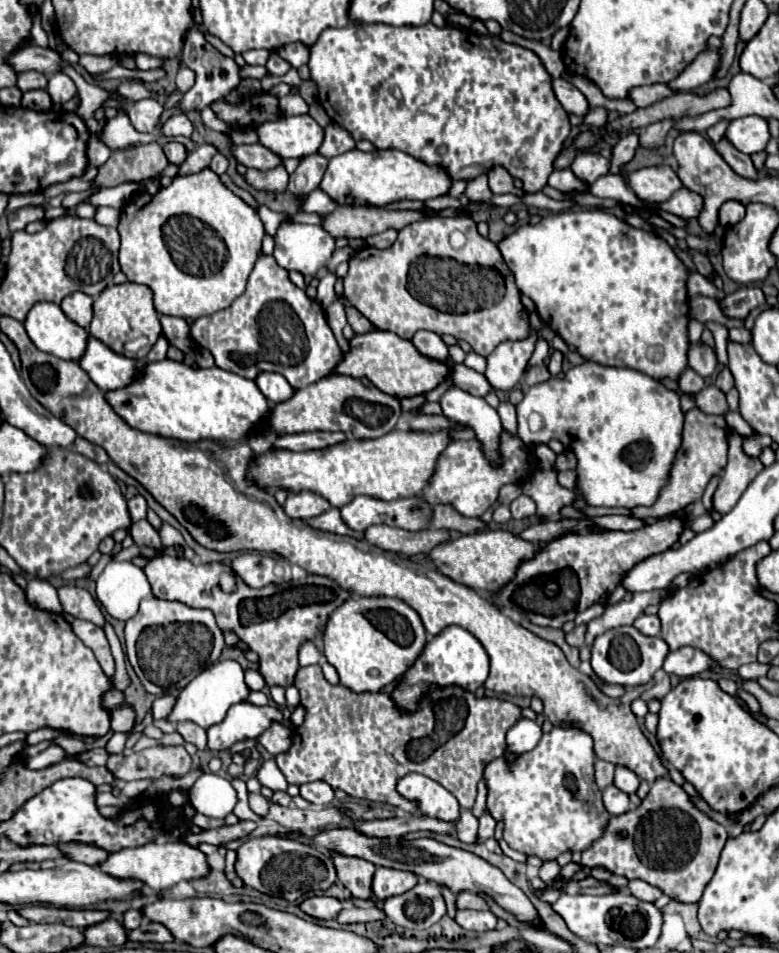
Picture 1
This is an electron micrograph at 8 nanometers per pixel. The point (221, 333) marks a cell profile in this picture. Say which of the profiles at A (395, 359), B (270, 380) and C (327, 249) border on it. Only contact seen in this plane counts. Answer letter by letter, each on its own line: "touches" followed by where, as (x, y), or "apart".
A: touches (339, 362)
B: touches (279, 374)
C: touches (279, 264)

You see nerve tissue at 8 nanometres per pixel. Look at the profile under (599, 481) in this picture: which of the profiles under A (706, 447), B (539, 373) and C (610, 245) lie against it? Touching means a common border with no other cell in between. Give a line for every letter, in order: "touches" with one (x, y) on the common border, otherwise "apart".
A: touches (671, 469)
B: touches (539, 383)
C: touches (627, 368)

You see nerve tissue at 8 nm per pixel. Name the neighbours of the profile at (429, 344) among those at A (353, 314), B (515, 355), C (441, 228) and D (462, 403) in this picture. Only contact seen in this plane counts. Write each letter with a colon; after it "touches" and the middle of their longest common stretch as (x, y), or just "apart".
A: apart
B: apart
C: touches (425, 329)
D: apart

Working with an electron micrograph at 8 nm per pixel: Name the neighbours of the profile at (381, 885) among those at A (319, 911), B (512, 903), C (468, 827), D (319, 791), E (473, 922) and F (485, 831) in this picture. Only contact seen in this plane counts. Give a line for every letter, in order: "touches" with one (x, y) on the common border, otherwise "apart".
A: apart
B: touches (399, 869)
C: apart
D: apart
E: apart
F: apart

